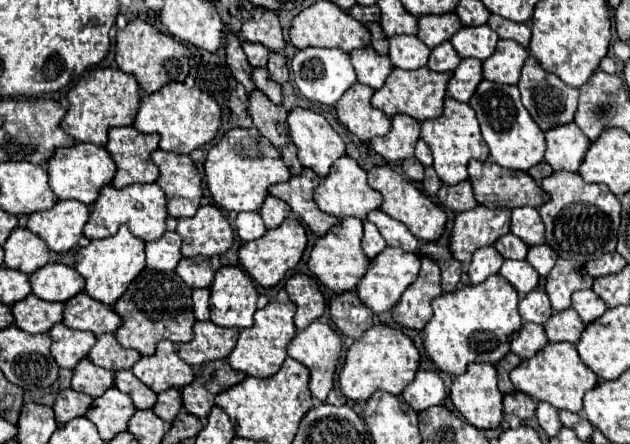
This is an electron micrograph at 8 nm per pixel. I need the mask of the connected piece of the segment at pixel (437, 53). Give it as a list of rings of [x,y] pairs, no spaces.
[[[450,41],[438,45],[432,49],[430,53],[430,59],[428,59],[428,67],[434,69],[434,71],[454,71],[460,63],[460,57],[458,53],[454,51],[454,47],[450,45]]]

